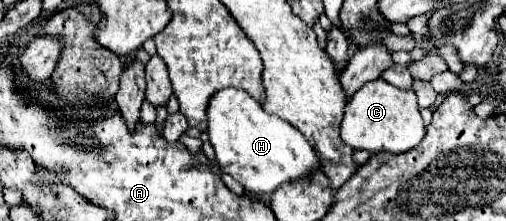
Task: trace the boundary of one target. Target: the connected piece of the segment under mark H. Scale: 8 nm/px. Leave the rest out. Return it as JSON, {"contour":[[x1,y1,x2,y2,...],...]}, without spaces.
{"contour":[[223,88,213,94,209,108,209,142,225,174,231,174,249,194,273,194,285,182,309,180,321,170,315,150,289,122,269,116,245,90]]}

